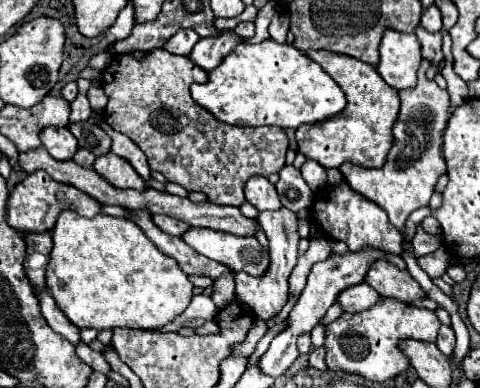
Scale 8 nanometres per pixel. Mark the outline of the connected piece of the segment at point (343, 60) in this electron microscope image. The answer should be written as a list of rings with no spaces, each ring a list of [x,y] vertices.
[[[309,51],[307,55],[343,87],[343,93],[347,95],[347,107],[333,119],[299,127],[299,151],[325,169],[339,169],[345,161],[363,167],[383,167],[393,145],[391,129],[399,115],[399,91],[393,91],[393,87],[389,87],[369,63],[361,63],[347,55],[333,55],[329,51]]]

